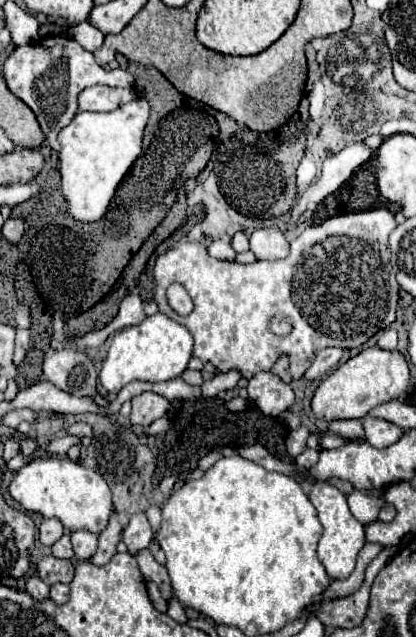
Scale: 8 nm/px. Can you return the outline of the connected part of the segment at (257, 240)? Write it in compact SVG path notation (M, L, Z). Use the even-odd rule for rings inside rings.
M258 228L250 236L250 250L258 260L276 260L286 258L290 252L290 244L284 232L276 228Z

